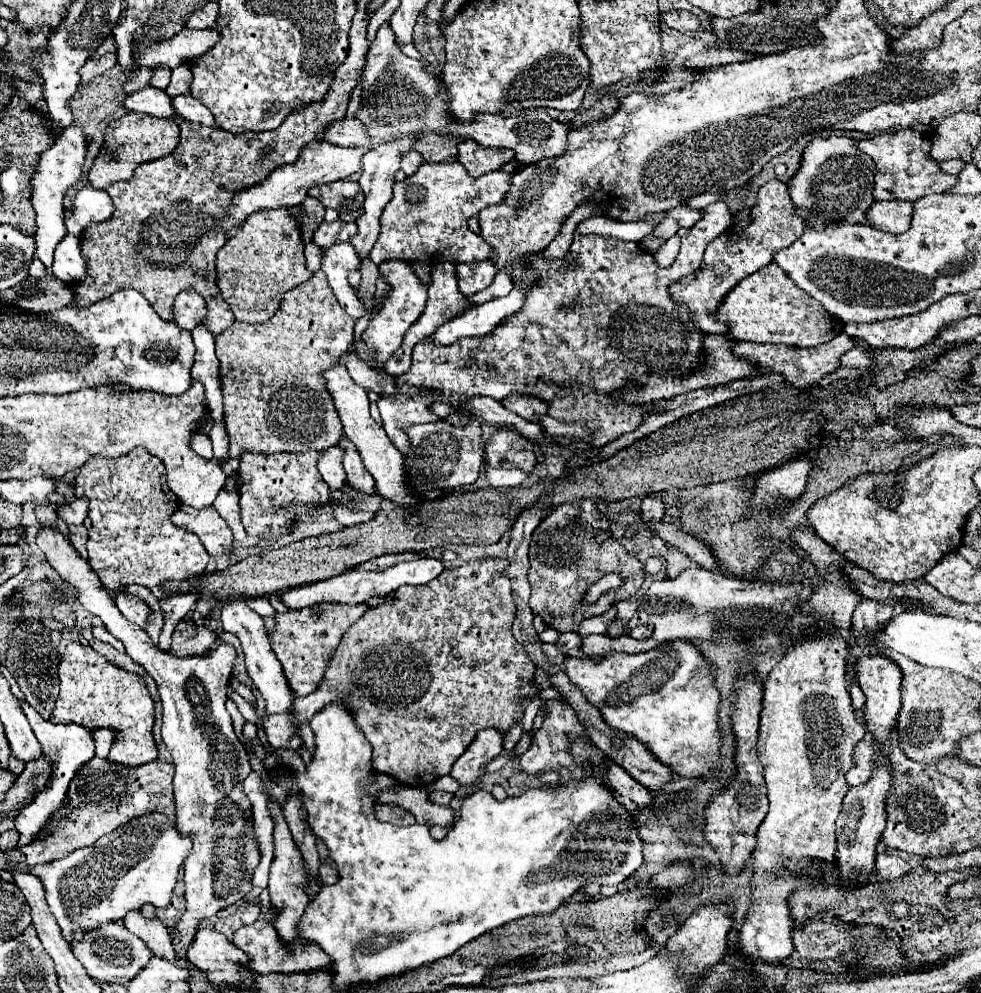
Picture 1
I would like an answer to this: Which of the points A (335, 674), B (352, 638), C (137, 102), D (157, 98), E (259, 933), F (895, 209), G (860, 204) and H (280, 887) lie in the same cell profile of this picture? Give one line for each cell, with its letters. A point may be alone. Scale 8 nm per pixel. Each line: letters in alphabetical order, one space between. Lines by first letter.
A B
C D
E
F
G
H

